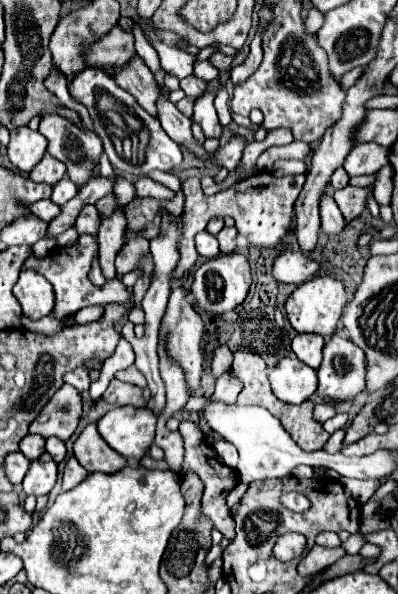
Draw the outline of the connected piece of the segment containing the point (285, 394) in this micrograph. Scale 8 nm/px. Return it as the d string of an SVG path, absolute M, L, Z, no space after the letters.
M283 358L269 374L273 394L287 404L301 404L317 390L317 372L297 358Z

